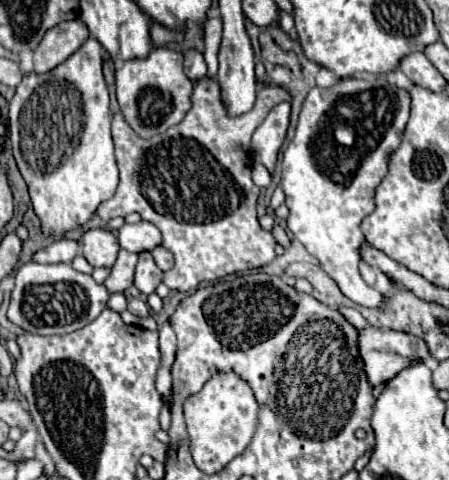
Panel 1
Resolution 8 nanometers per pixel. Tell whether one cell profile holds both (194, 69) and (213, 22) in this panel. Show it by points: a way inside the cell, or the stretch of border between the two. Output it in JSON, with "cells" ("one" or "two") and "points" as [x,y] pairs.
{"cells":"two","points":[[204,52],[204,58],[207,62],[208,67],[207,76]]}

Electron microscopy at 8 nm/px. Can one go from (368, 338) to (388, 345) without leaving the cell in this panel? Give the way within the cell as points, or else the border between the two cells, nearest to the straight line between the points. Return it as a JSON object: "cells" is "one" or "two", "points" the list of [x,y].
{"cells":"one","points":[[378,344]]}

